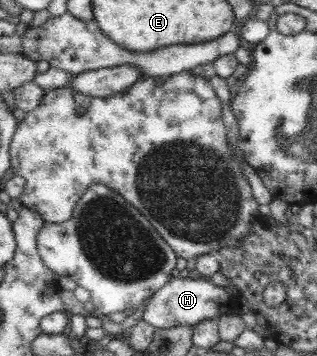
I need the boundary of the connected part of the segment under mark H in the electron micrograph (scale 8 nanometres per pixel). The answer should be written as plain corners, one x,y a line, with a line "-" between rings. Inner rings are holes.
182,273
150,296
142,320
159,329
169,329
176,325
191,325
193,328
205,319
218,318
221,315
219,309
228,297
223,287
213,284
208,278
193,279

